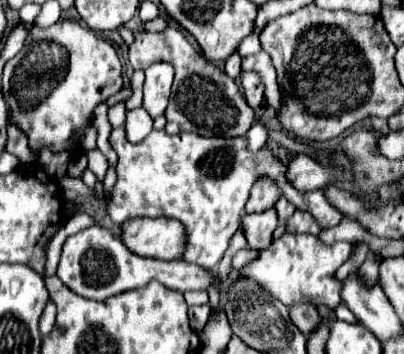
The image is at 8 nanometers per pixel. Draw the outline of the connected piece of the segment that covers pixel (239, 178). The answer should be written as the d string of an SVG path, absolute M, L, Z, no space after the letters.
M125 129L111 131L111 145L119 155L117 183L107 207L109 217L115 223L125 223L133 217L173 217L187 229L187 253L185 261L205 265L213 269L229 247L231 235L237 231L245 213L249 191L259 177L273 179L283 195L301 211L313 213L321 227L335 227L343 217L325 201L323 191L301 193L287 179L287 165L273 153L271 147L263 147L251 153L245 137L201 137L197 133L167 135L163 129L153 129L141 143L131 143Z

